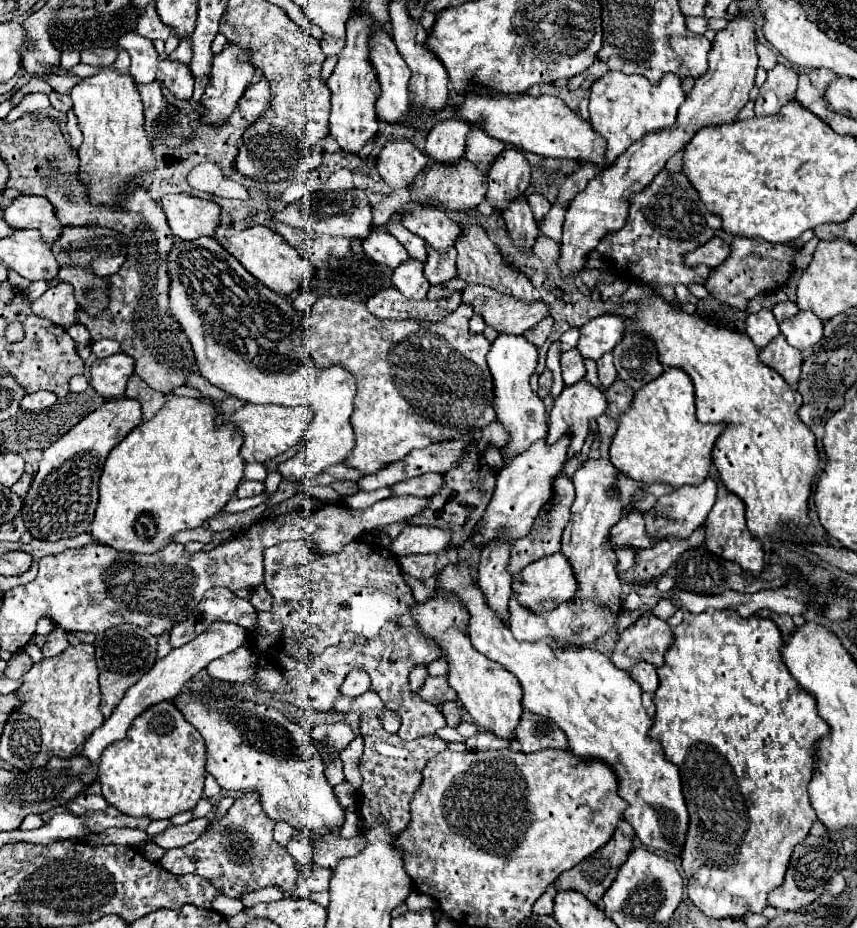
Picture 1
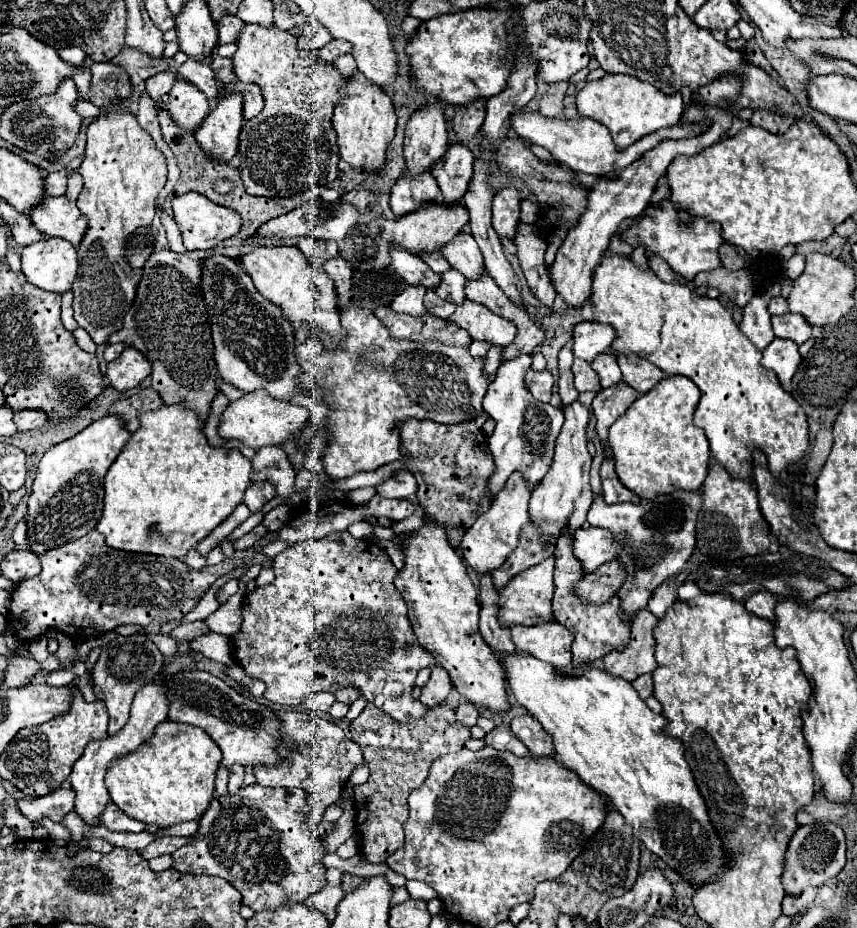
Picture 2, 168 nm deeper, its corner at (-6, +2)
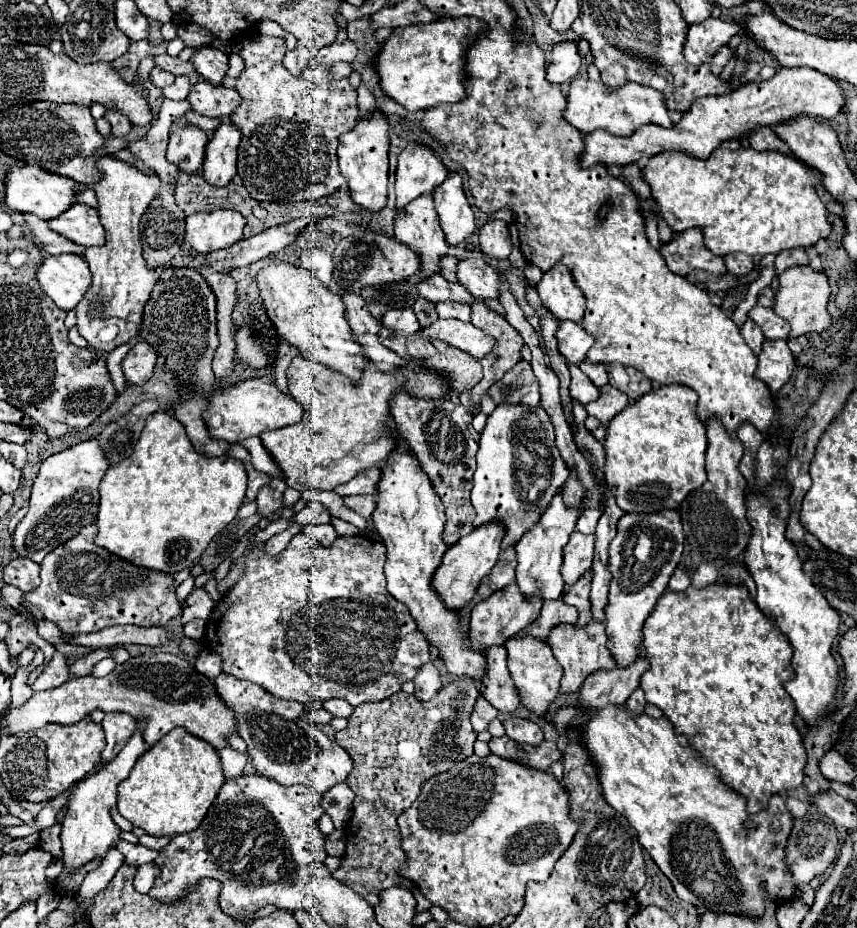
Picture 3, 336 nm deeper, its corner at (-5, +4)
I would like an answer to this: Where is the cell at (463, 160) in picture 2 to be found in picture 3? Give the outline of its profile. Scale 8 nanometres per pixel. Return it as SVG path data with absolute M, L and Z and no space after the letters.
M455 172L449 174L447 180L433 192L437 218L449 246L461 244L475 232L473 210L467 202L461 184L463 184L463 176Z

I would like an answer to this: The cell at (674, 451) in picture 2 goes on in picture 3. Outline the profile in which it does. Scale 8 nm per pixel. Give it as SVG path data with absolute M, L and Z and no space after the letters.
M669 384L641 396L617 414L607 426L605 482L625 514L651 514L677 508L681 500L699 488L705 474L705 424L697 418L697 392Z

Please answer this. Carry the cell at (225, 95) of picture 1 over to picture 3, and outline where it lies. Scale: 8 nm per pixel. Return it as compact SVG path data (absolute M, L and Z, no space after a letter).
M221 124L207 144L203 178L213 186L227 186L237 174L237 146L241 132L231 124Z

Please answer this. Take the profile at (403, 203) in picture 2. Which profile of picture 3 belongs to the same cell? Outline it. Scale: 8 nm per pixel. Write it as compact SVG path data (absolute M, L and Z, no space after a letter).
M425 194L421 198L413 200L411 204L407 204L405 212L397 212L397 216L395 216L395 240L399 240L401 244L409 246L419 256L419 262L421 262L419 276L421 278L439 274L439 260L445 254L449 254L449 246L447 246L445 234L443 234L443 230L439 226L431 194Z

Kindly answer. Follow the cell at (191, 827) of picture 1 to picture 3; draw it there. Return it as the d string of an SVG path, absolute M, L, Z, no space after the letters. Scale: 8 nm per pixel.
M119 842L119 852L125 856L125 864L127 866L141 866L141 864L149 864L157 858L157 850L149 850L141 844L129 844L129 842Z

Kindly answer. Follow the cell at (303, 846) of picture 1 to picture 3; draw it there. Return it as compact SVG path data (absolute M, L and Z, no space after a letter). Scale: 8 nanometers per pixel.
M341 782L339 786L333 786L333 790L329 790L322 797L321 806L331 816L337 830L343 830L347 826L351 818L351 802L353 802L353 790L345 782Z

